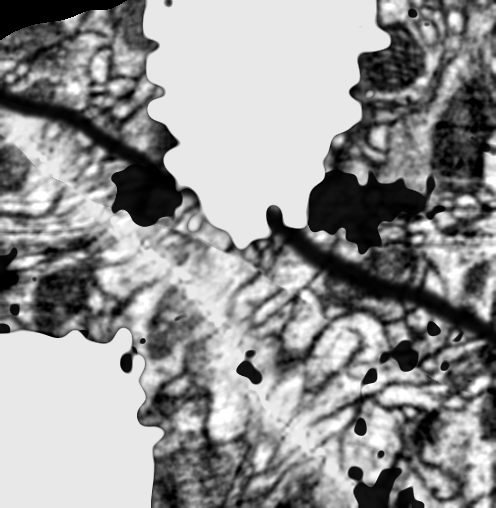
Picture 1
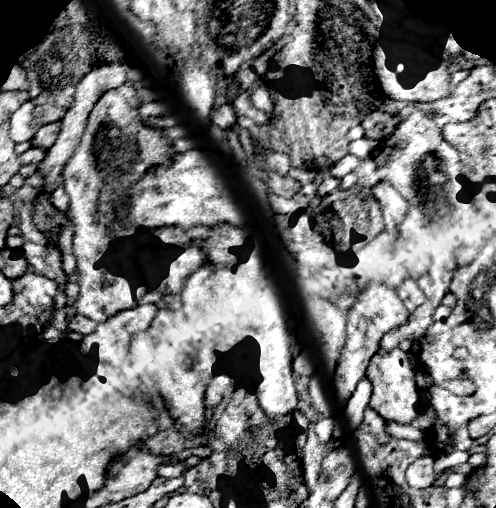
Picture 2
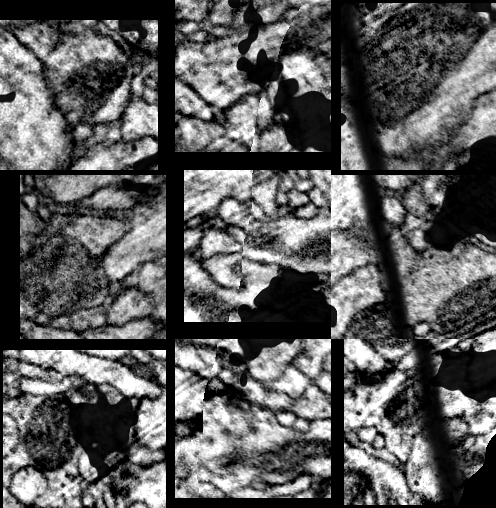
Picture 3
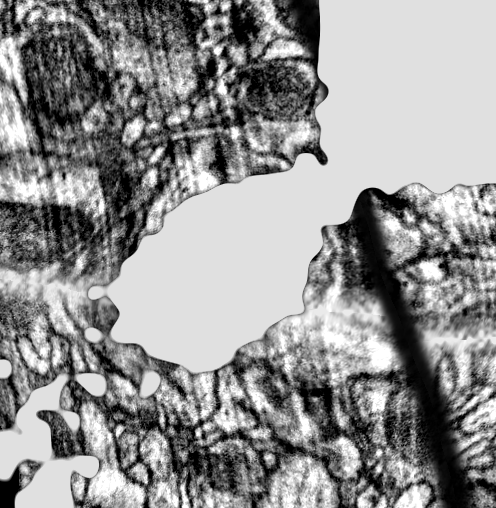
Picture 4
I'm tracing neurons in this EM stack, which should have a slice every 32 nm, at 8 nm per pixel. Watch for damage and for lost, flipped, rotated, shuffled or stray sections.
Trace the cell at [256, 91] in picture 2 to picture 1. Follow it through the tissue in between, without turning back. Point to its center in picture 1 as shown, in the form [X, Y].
[378, 136]

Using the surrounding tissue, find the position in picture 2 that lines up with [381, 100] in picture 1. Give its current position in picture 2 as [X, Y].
[248, 57]

